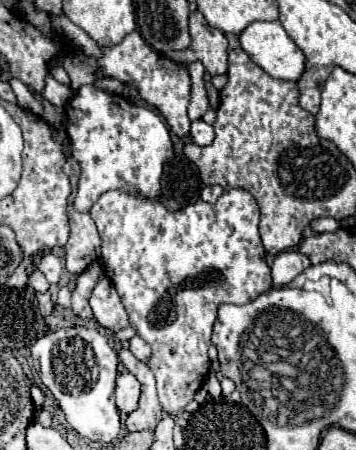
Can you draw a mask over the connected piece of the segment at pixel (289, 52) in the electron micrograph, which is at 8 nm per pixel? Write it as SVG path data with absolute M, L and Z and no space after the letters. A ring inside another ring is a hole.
M256 21L240 33L240 47L250 55L250 59L260 65L270 77L284 81L298 81L306 71L306 57L302 49L286 35L280 21Z

